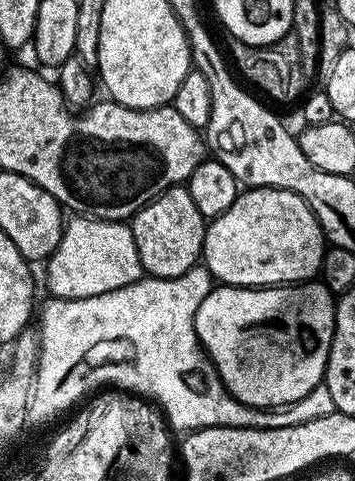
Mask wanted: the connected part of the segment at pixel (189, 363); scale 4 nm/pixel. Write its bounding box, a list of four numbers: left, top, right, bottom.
[33,265,288,433]

